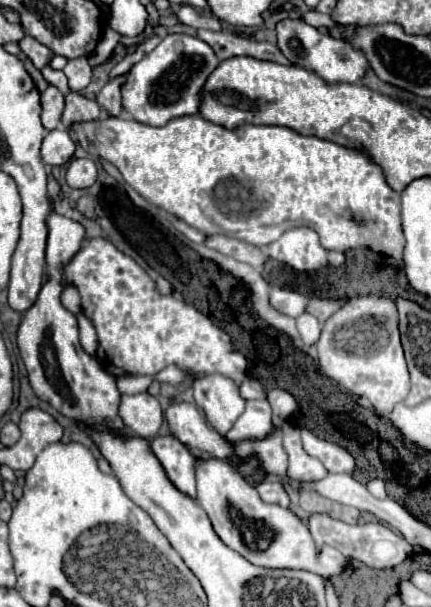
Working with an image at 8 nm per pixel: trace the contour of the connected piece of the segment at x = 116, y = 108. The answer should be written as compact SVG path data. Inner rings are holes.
M126 75L114 77L110 83L104 85L104 89L98 93L98 103L102 109L106 109L110 115L118 117L122 111L122 95L120 95L120 87L126 81Z

